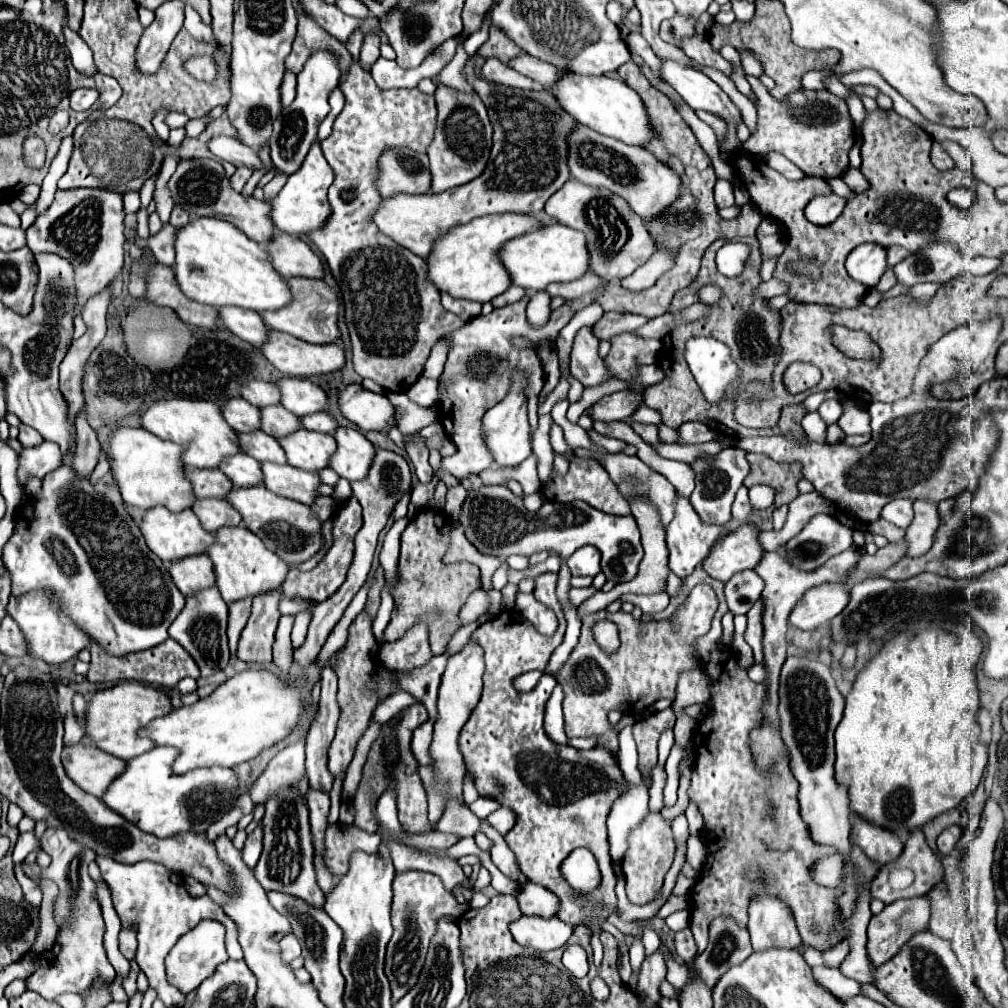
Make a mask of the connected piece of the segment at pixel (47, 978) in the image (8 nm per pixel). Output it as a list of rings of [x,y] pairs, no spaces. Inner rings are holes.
[[[45,830],[41,838],[41,848],[53,858],[51,866],[41,868],[37,866],[37,862],[33,864],[23,862],[21,868],[37,884],[41,880],[51,880],[57,884],[59,894],[53,900],[57,938],[53,948],[45,950],[39,956],[41,968],[37,968],[27,978],[27,988],[37,992],[45,1000],[55,1000],[59,994],[65,994],[65,992],[83,994],[85,990],[91,990],[97,980],[105,984],[113,982],[113,966],[109,964],[105,946],[103,946],[105,922],[97,902],[95,882],[87,874],[87,864],[95,860],[93,850],[85,850],[85,846],[77,846],[77,842],[69,842],[65,830]]]

